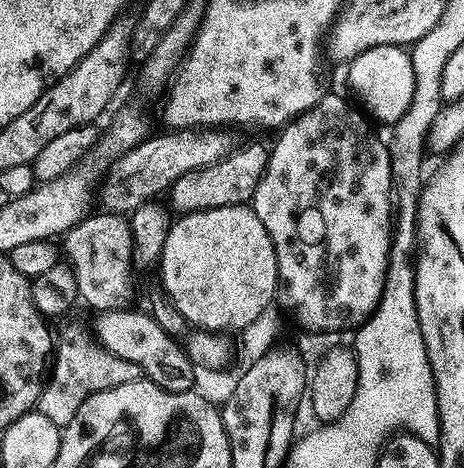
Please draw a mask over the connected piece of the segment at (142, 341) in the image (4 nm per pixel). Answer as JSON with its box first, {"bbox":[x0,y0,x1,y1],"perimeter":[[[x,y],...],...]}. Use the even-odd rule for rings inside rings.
{"bbox":[94,309,194,391],"perimeter":[[[112,309],[96,314],[94,338],[109,353],[125,361],[133,361],[146,378],[152,379],[161,389],[189,391],[194,385],[194,369],[184,344],[170,335],[157,323],[154,316],[143,311],[118,311]]]}

